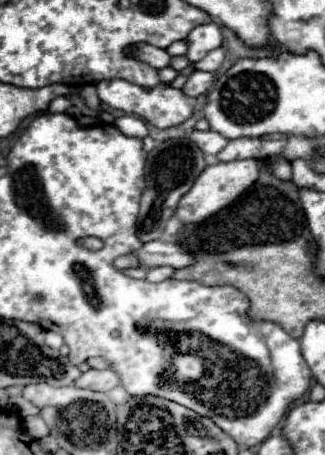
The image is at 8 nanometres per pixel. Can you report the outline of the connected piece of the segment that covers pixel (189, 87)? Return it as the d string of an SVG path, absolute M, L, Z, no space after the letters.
M194 70L190 76L188 76L188 82L184 86L184 94L188 96L200 96L204 94L214 82L214 72L202 72L202 70Z

